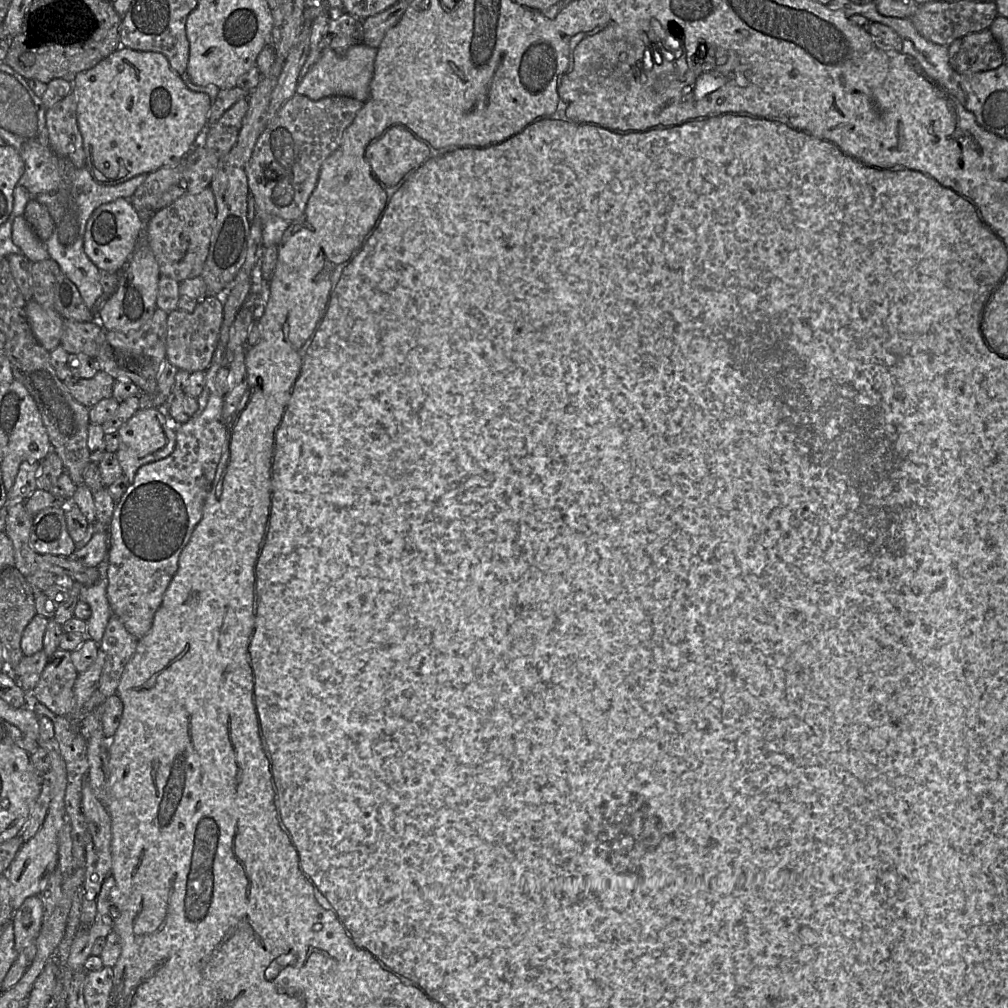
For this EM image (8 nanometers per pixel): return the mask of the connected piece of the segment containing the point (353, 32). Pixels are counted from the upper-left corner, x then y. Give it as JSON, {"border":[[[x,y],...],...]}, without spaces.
{"border":[[[344,10],[341,12],[330,11],[330,15],[327,34],[318,44],[320,52],[326,47],[330,47],[337,54],[344,54],[350,46],[362,43],[362,20],[348,14]]]}

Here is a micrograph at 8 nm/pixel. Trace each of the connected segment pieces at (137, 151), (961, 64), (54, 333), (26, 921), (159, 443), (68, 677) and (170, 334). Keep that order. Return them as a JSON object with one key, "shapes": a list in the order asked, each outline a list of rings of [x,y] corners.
{"shapes":[[[[120,45],[91,69],[79,72],[72,81],[72,87],[77,98],[77,123],[83,139],[86,168],[92,178],[101,185],[118,185],[139,174],[149,174],[162,167],[177,166],[193,149],[199,134],[206,130],[207,117],[211,108],[210,97],[206,93],[190,90],[181,76],[171,68],[168,59],[158,52],[138,51]]],[[[988,29],[967,34],[948,46],[949,64],[958,73],[993,70],[1005,63],[1001,46]]],[[[34,299],[26,301],[25,310],[32,333],[46,350],[61,345],[64,319],[57,311],[43,308]]],[[[39,896],[26,898],[12,916],[15,949],[18,953],[36,941],[42,923],[43,909]]],[[[151,407],[137,411],[118,431],[119,447],[115,452],[123,476],[131,484],[138,469],[148,463],[168,457],[175,448],[175,426],[162,409]]],[[[59,648],[49,657],[37,685],[28,694],[33,701],[38,701],[54,714],[68,717],[75,709],[77,676],[70,652]]],[[[208,295],[193,312],[174,310],[167,315],[166,359],[179,370],[205,372],[219,342],[223,321],[223,296]]]]}

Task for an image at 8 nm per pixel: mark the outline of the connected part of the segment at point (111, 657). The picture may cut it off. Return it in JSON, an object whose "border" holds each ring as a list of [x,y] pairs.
{"border":[[[113,616],[105,629],[100,649],[105,654],[105,664],[98,686],[106,698],[117,694],[123,671],[135,653],[138,640],[130,634],[124,624]]]}

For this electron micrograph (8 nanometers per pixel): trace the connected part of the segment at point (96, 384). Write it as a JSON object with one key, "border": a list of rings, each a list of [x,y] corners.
{"border":[[[98,371],[90,379],[70,376],[63,381],[72,397],[88,408],[103,399],[113,398],[114,382],[115,379],[103,371]]]}

